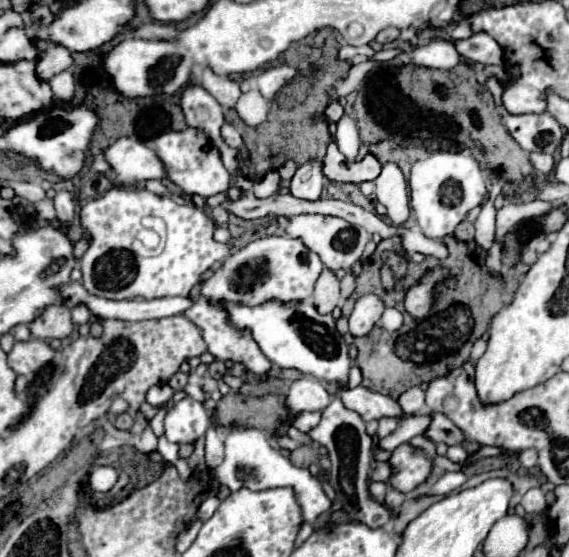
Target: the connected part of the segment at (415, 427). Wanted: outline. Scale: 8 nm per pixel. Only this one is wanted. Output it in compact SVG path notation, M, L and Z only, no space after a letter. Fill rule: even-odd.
M408 415L398 423L398 429L390 437L378 439L378 447L384 451L394 451L398 445L408 443L414 435L422 435L430 423L430 415Z

